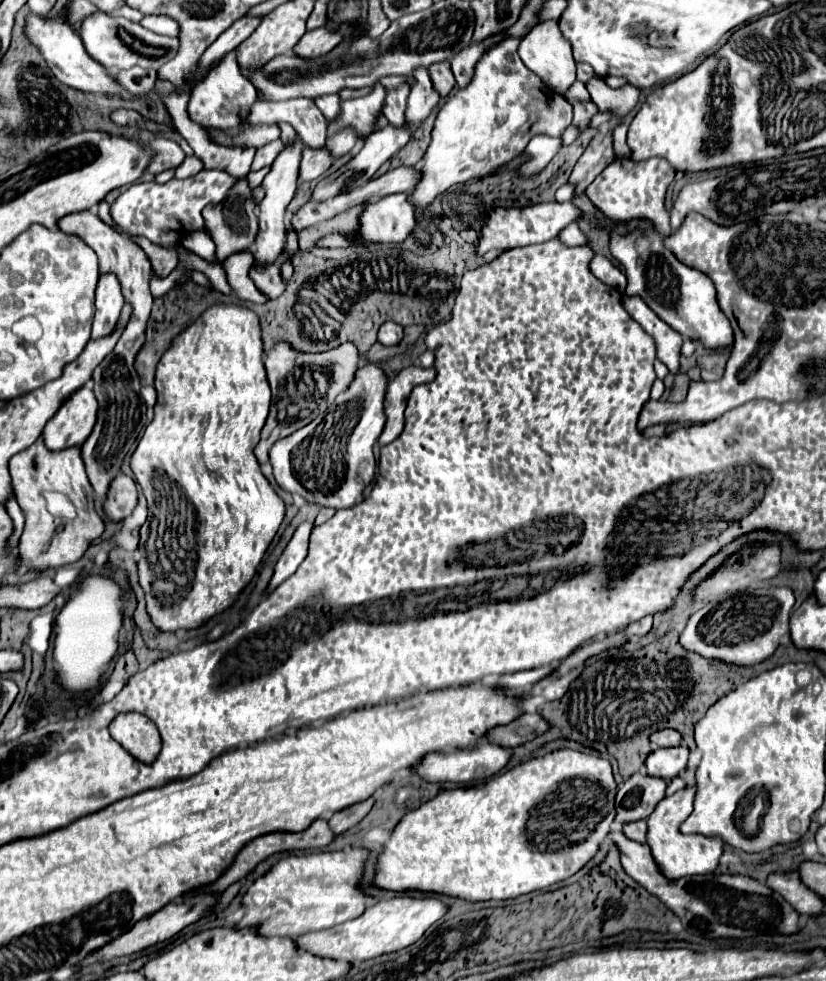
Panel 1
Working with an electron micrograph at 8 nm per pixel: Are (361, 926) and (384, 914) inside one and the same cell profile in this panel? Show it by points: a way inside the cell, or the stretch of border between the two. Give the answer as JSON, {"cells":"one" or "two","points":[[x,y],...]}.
{"cells":"one","points":[[372,919]]}

